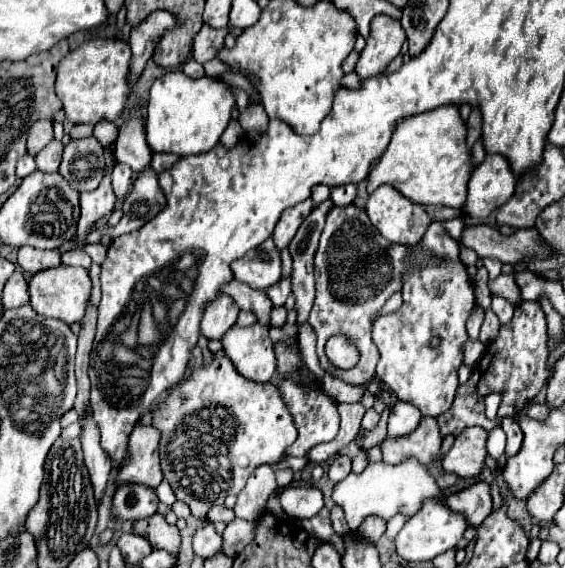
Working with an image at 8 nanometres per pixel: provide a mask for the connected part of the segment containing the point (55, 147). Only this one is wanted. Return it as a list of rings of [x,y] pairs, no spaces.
[[[51,141],[45,149],[41,149],[35,157],[37,169],[43,173],[55,173],[61,165],[61,155],[63,155],[63,143],[61,141]]]

